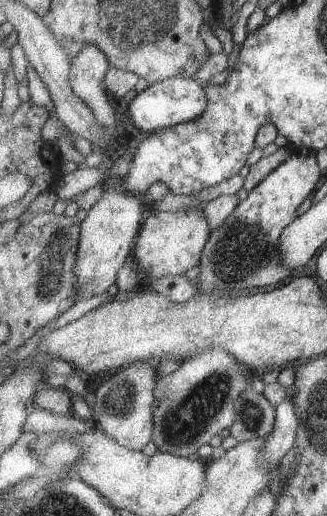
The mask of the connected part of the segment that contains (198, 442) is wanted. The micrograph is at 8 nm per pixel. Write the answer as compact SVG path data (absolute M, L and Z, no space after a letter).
M210 348L194 357L181 362L181 366L170 375L162 376L155 387L155 405L153 414L153 443L160 452L174 454L187 458L197 455L202 445L210 443L220 431L230 429L238 418L236 404L239 397L251 388L251 379L240 369L240 362L228 350Z

